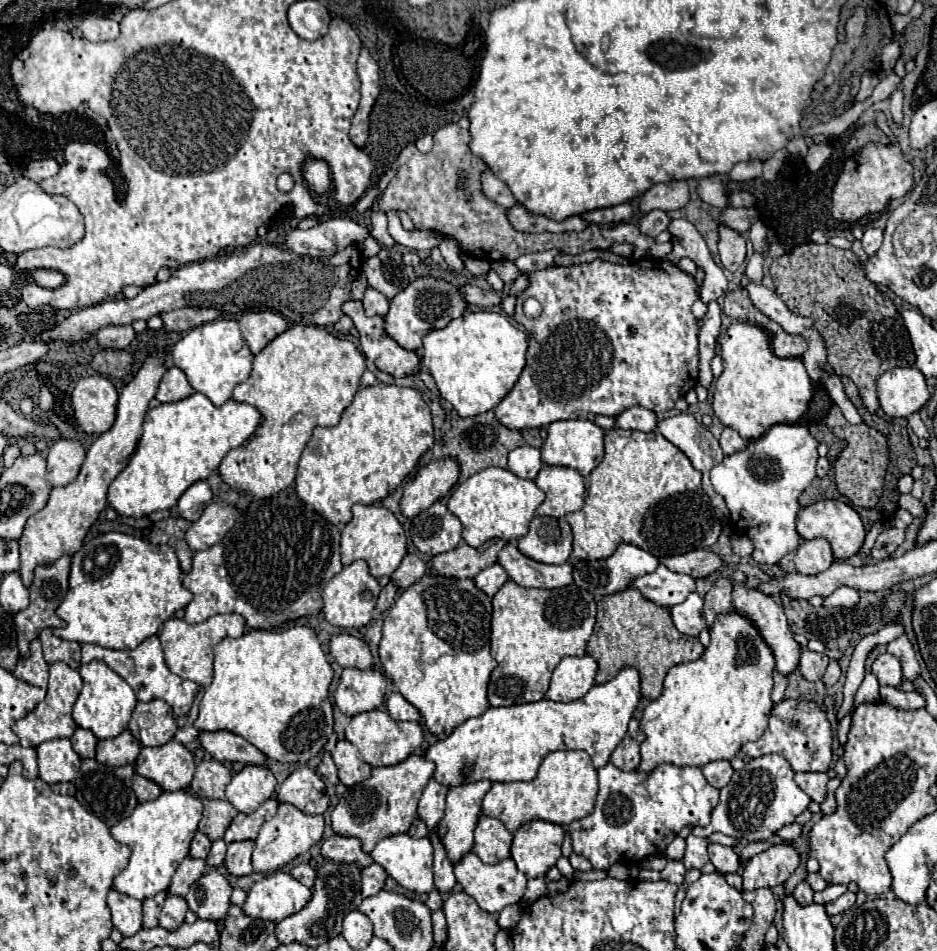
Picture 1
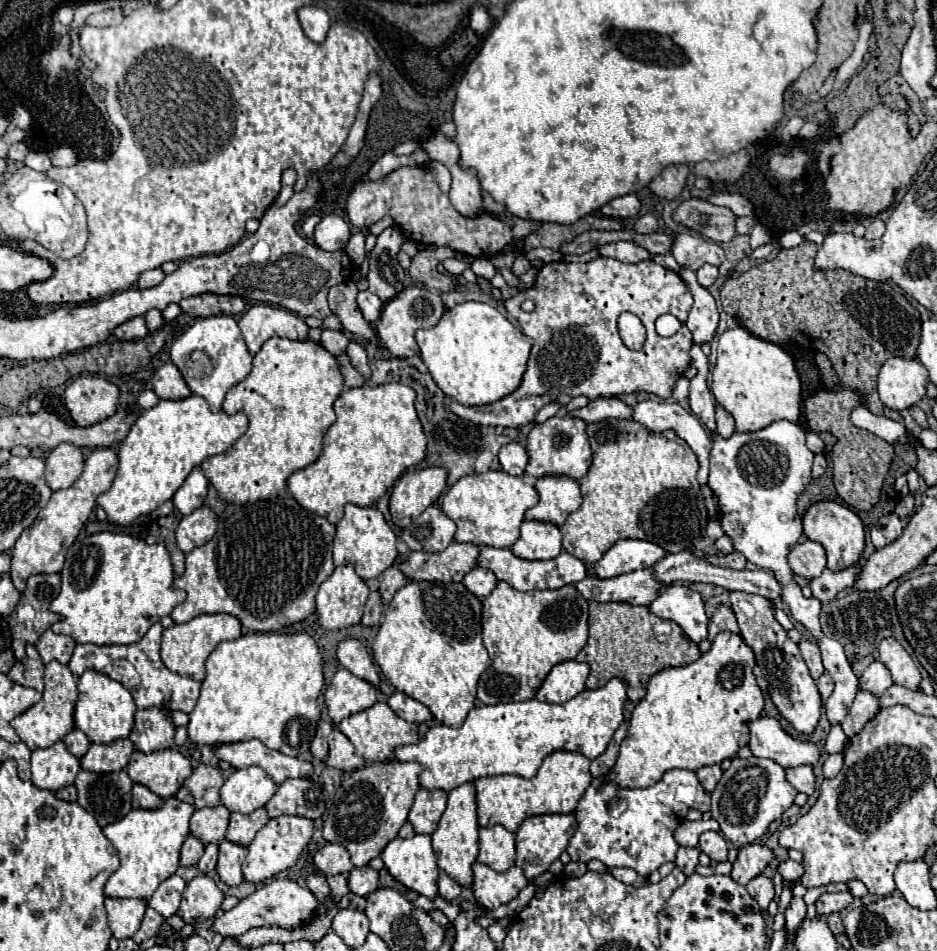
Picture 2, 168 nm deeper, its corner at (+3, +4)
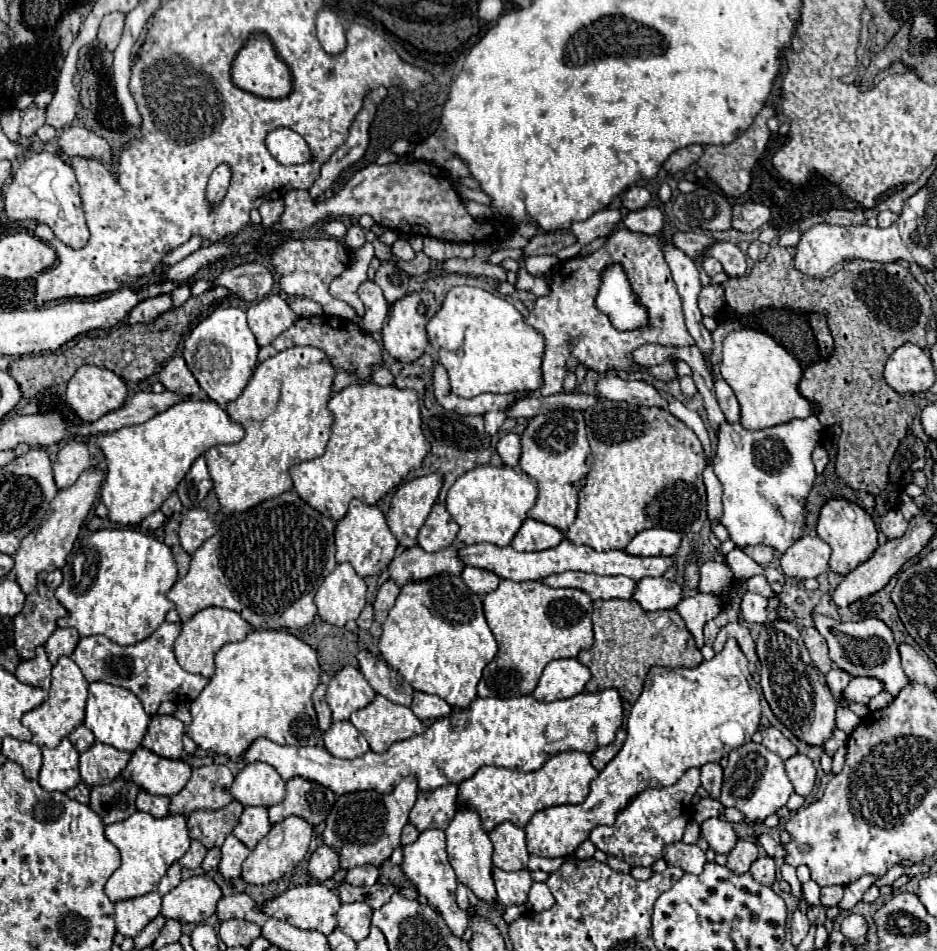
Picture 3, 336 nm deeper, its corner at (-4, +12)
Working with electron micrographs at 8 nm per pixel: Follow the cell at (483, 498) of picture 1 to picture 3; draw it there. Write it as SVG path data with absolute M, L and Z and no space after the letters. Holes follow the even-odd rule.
M476 466L460 476L448 490L446 508L460 526L458 540L462 544L490 542L496 546L508 546L526 520L526 512L536 504L536 494L536 482L516 468Z

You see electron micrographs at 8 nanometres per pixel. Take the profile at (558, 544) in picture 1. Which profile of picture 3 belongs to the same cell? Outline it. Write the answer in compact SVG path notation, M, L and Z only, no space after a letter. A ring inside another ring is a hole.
M528 518L514 536L512 548L518 552L538 552L538 550L556 548L562 540L564 534L556 526Z

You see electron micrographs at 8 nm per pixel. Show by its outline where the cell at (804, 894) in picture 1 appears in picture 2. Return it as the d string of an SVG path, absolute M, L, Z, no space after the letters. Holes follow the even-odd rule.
M793 898L785 910L785 930L789 934L797 932L797 928L801 926L801 922L805 918L805 912L807 912L807 906L805 906L803 898Z

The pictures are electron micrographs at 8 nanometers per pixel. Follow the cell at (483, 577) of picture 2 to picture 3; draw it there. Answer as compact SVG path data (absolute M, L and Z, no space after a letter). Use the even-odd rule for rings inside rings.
M466 566L462 572L462 580L476 594L488 594L488 592L496 590L496 586L500 582L500 578L494 572L488 572L488 570L476 568L476 566Z

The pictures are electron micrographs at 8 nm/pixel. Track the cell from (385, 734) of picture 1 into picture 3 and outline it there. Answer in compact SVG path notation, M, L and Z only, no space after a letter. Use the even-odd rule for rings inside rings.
M376 696L366 708L356 710L350 722L368 740L374 752L386 752L394 742L424 732L424 724L408 706L394 704L384 696Z

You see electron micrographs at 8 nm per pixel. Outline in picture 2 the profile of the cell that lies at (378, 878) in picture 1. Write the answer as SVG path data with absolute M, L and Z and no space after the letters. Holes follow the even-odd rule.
M371 866L353 868L349 878L347 878L349 890L353 894L359 894L359 896L369 896L371 892L375 892L377 890L377 882L379 882L379 874Z

